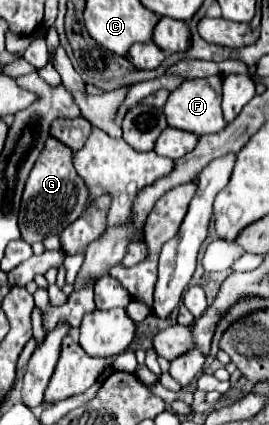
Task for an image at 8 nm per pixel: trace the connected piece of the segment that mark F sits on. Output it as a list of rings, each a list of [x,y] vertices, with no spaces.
[[[206,76],[206,78],[186,80],[182,86],[172,90],[164,106],[164,114],[172,128],[180,128],[196,136],[206,136],[206,134],[216,134],[226,128],[226,120],[224,120],[220,104],[222,104],[222,78]]]

